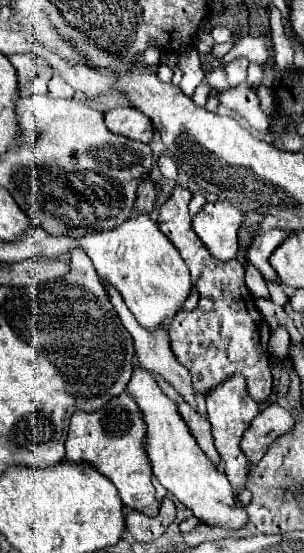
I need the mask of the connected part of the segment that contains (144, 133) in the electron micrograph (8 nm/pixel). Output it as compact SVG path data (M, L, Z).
M124 107L124 109L112 109L106 113L106 127L112 133L150 143L154 137L154 125L144 113L140 113L134 107Z

